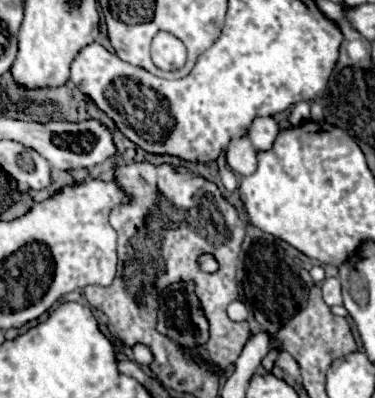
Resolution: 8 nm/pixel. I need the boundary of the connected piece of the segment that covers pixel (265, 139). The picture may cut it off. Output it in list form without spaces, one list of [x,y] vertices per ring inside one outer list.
[[[258,116],[252,120],[248,136],[256,150],[268,150],[278,134],[278,122],[272,116]]]

